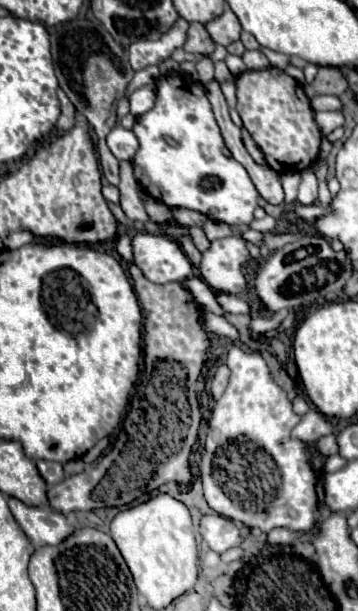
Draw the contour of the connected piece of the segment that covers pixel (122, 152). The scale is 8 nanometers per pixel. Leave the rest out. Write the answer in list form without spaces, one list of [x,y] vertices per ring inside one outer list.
[[[122,125],[114,127],[108,133],[106,143],[118,161],[132,161],[132,155],[136,155],[136,137]]]

